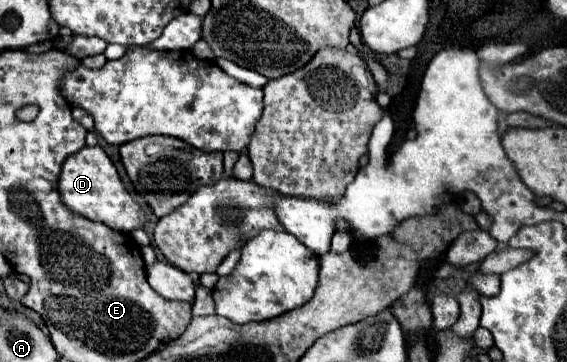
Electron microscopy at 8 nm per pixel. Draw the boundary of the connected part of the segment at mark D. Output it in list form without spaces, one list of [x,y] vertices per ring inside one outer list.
[[[100,144],[84,146],[80,152],[68,156],[62,166],[58,186],[60,186],[64,204],[70,210],[74,210],[94,222],[104,222],[110,228],[122,230],[122,232],[132,232],[134,228],[140,228],[146,222],[142,208],[134,202],[134,198],[124,188],[114,164],[110,162],[110,158],[106,156],[106,152],[102,150]]]

